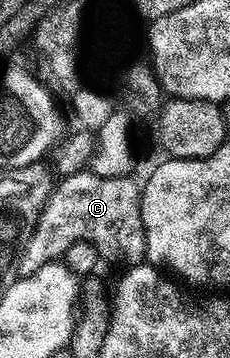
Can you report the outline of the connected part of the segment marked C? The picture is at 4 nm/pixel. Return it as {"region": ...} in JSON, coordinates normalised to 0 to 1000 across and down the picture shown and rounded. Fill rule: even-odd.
{"region":[[[374,472],[287,489],[235,520],[178,589],[143,656],[91,704],[96,771],[261,726],[330,679],[391,679],[443,726],[591,740],[635,721],[630,642],[613,603],[617,525],[578,494],[439,494]]]}

